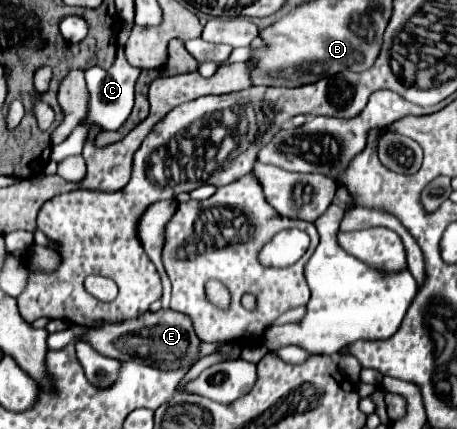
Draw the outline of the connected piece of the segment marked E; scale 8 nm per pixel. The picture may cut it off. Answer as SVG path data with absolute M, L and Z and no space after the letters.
M173 310L145 312L143 316L133 320L93 326L93 328L87 328L87 332L79 340L91 342L93 350L97 350L101 356L115 358L121 362L135 360L159 370L177 370L191 364L201 344L201 340L193 332L191 320L185 314L179 314Z

